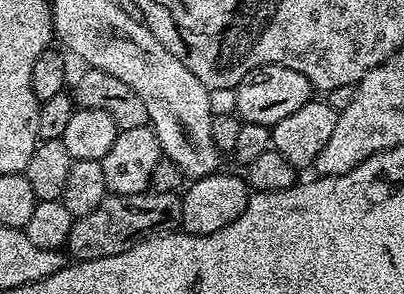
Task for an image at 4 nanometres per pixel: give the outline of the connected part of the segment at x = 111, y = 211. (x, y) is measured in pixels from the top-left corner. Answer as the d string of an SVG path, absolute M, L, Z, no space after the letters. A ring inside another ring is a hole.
M110 193L100 203L100 207L96 207L96 211L88 211L88 215L75 220L72 231L68 231L64 249L74 261L108 259L136 247L136 243L175 228L181 218L182 200L178 193Z

